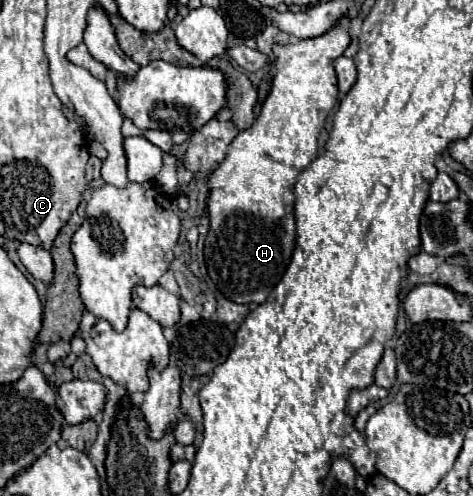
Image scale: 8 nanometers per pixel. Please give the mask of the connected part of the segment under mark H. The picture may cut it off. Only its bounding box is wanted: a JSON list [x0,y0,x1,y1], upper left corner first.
[205,16,351,304]

